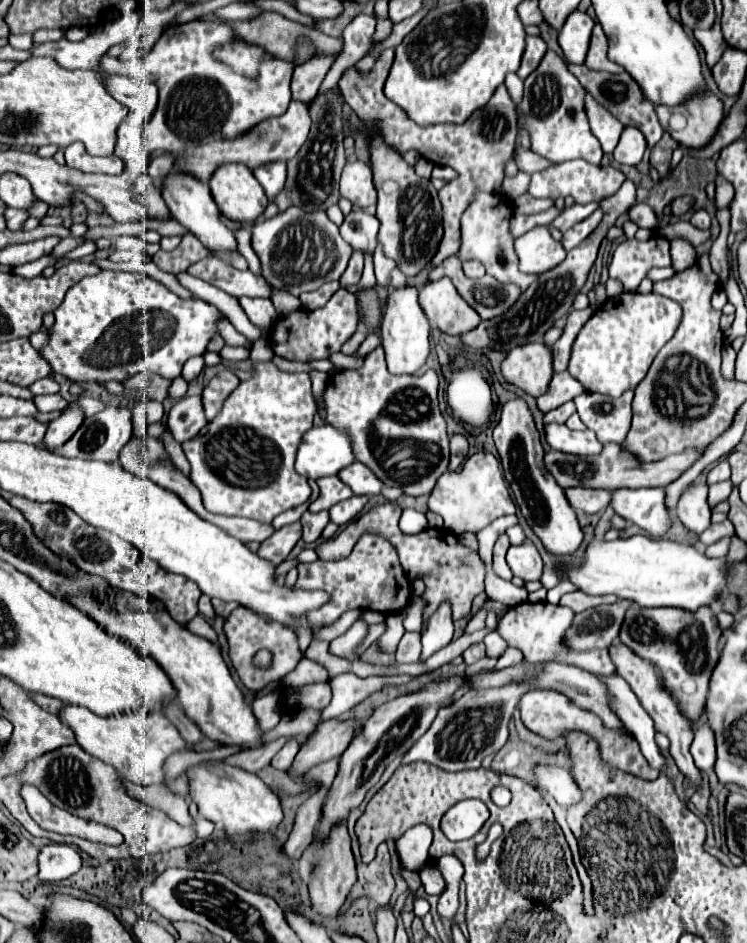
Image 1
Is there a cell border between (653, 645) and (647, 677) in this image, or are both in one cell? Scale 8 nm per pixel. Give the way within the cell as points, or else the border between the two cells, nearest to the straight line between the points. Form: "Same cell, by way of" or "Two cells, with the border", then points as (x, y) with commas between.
Two cells, with the border (626, 645), (638, 657), (643, 657), (645, 660), (652, 662), (652, 665), (657, 668), (657, 672), (663, 681), (663, 686), (670, 694)

